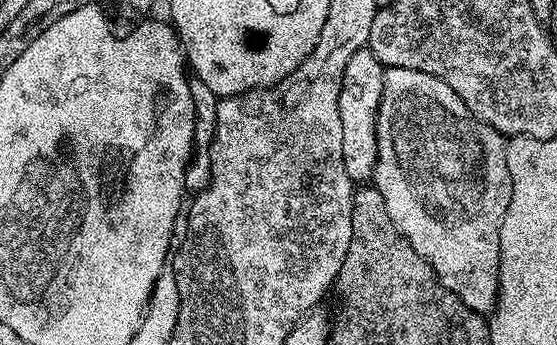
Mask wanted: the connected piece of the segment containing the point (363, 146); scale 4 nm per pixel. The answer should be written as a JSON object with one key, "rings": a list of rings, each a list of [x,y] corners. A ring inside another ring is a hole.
{"rings":[[[363,48],[355,51],[347,62],[347,71],[343,71],[343,83],[339,91],[339,120],[343,123],[343,167],[347,167],[347,175],[354,183],[365,183],[372,178],[373,168],[377,162],[377,116],[379,103],[383,99],[383,75],[386,66],[369,50]]]}

